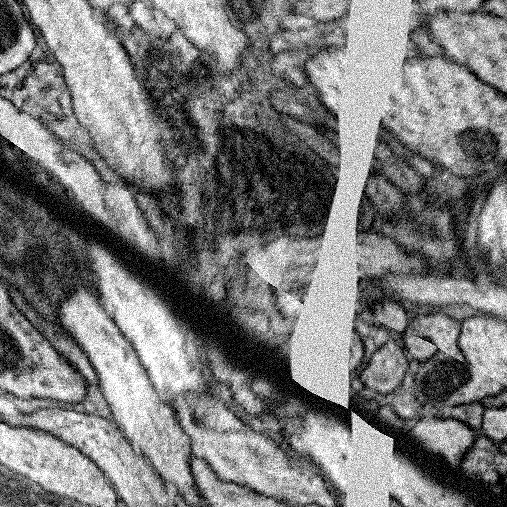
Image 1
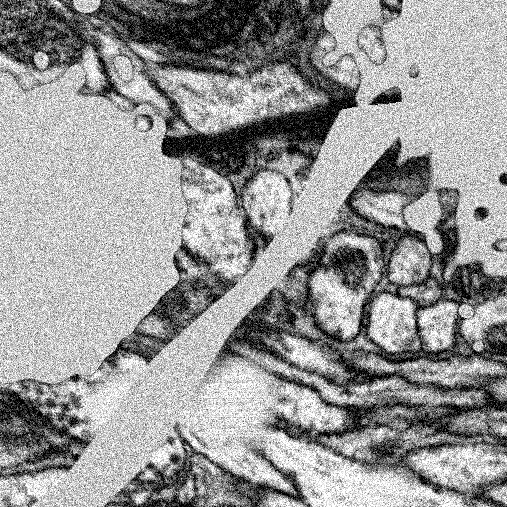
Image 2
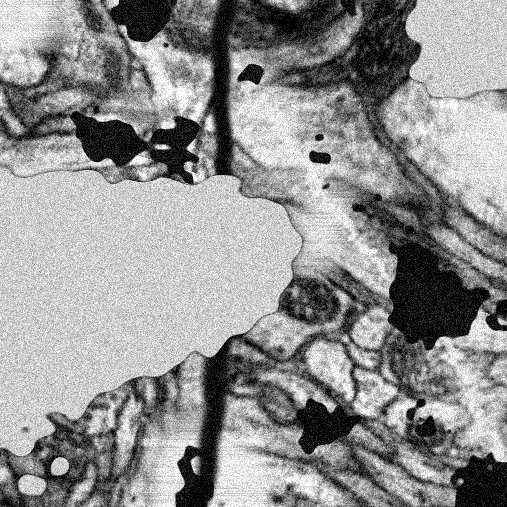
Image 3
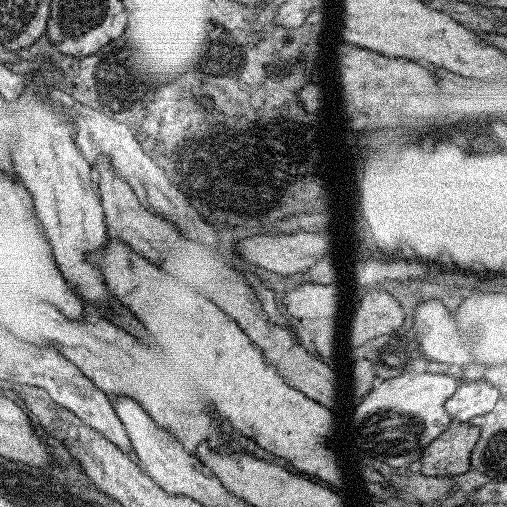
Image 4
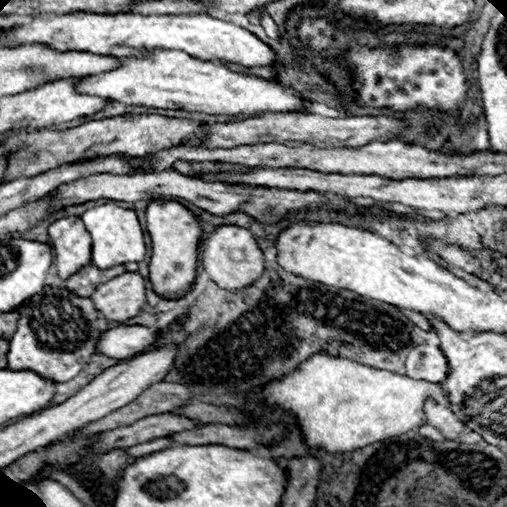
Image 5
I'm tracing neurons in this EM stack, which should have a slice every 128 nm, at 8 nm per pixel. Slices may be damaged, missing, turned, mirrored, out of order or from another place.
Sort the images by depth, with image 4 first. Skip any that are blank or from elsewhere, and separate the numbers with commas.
4, 1, 5, 2, 3

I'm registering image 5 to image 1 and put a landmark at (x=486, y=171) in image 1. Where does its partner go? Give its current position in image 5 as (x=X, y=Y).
(x=141, y=477)

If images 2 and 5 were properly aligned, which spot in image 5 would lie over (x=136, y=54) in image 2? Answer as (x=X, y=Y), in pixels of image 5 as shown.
(x=419, y=420)

